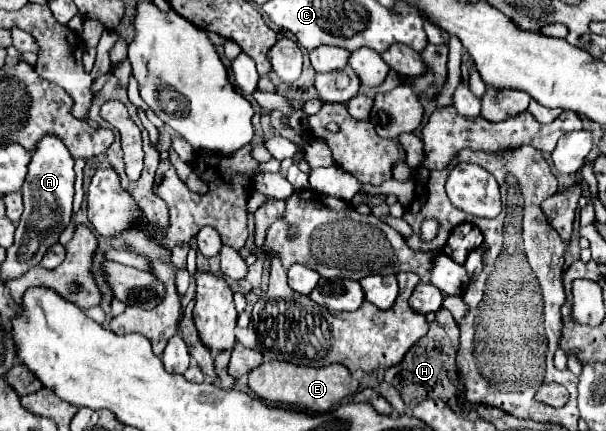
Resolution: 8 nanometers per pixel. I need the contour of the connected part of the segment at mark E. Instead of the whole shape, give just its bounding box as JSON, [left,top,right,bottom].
[249,361,359,413]

